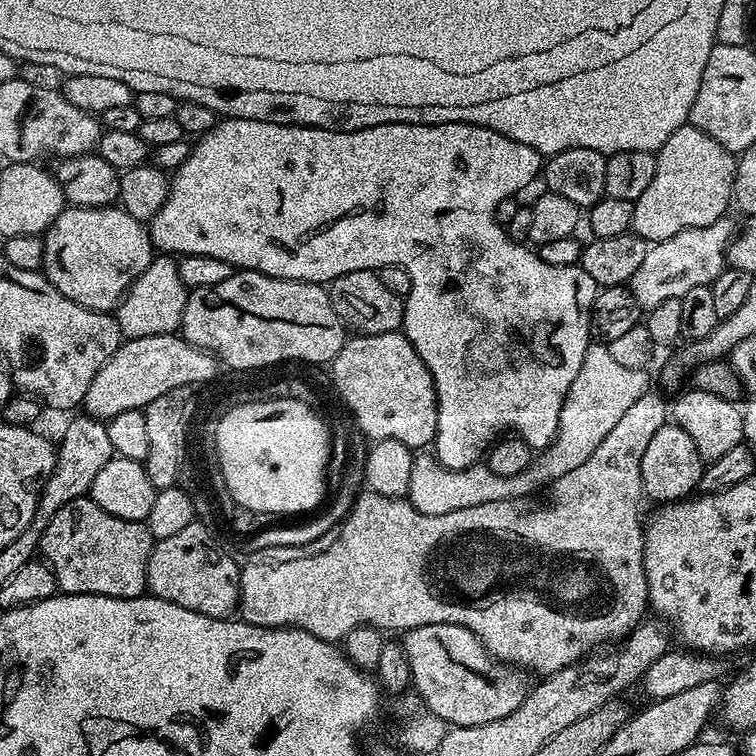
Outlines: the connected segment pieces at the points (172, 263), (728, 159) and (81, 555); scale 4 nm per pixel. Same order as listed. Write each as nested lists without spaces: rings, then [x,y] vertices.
[[[160,254],[152,265],[128,285],[128,291],[114,309],[114,315],[121,333],[128,338],[167,336],[175,333],[186,310],[189,289],[185,288],[178,274],[176,260],[171,255]]]
[[[685,126],[674,130],[670,138],[655,153],[656,169],[650,181],[650,186],[646,187],[642,196],[634,202],[634,218],[632,219],[631,231],[644,240],[655,242],[665,240],[682,230],[691,228],[701,228],[710,226],[715,220],[725,219],[724,212],[734,200],[736,191],[736,162],[737,157],[733,153],[727,152],[710,134],[691,126]]]
[[[88,496],[66,502],[40,536],[39,555],[52,568],[61,593],[98,594],[110,598],[145,595],[148,587],[148,559],[154,541],[142,520],[114,518]]]

